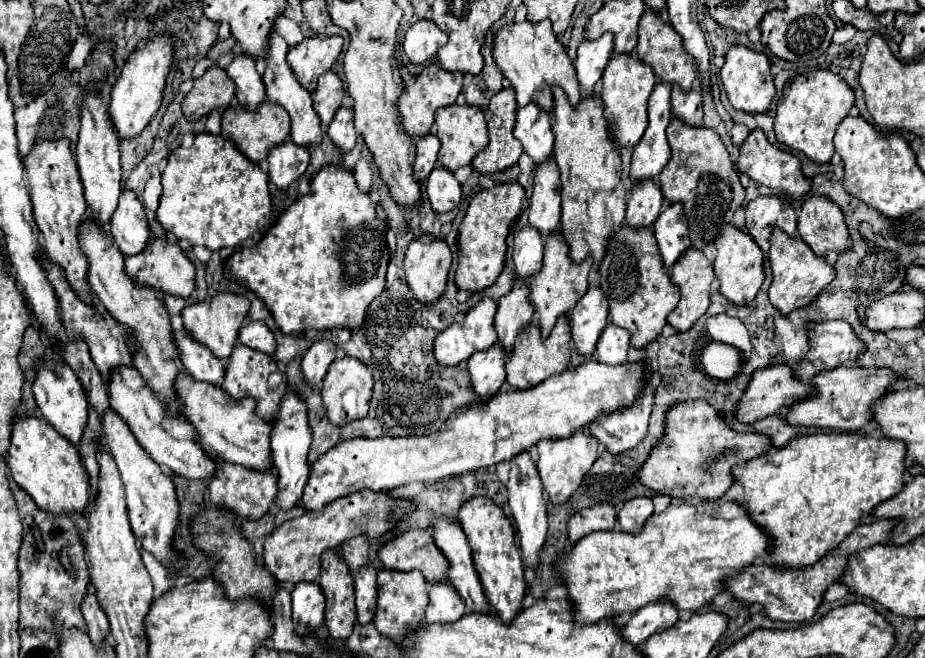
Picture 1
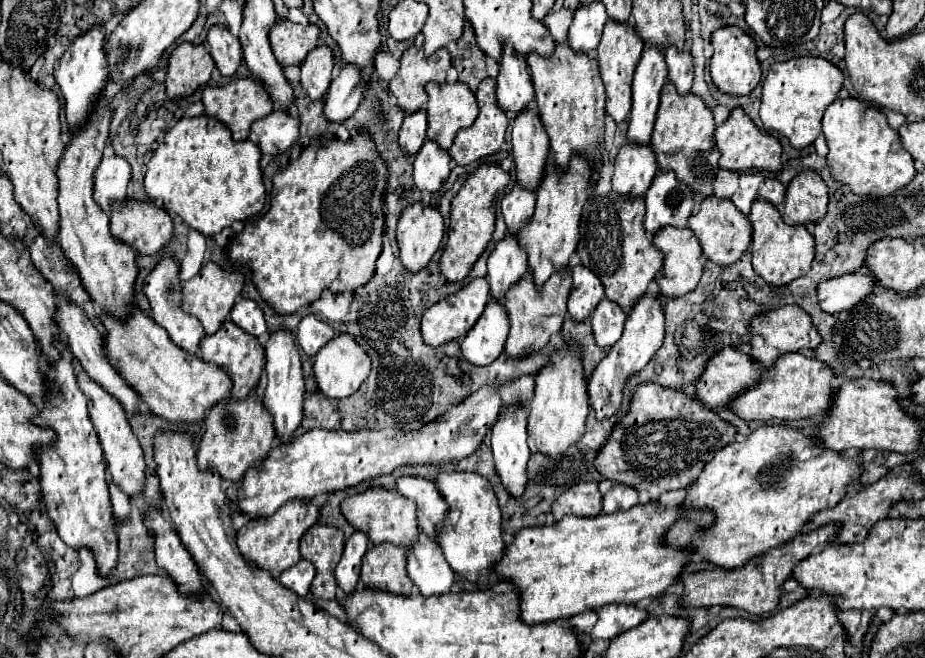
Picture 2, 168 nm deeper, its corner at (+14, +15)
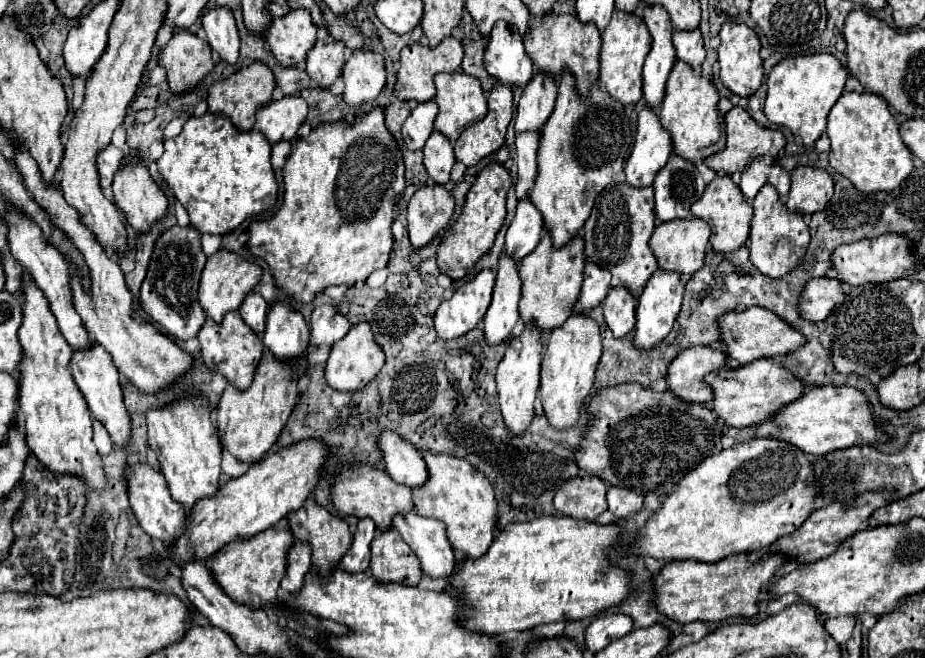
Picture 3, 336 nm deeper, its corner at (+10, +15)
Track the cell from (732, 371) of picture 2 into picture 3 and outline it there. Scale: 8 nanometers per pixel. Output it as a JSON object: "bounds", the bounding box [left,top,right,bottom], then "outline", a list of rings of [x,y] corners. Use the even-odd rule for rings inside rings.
{"bounds":[666,347,730,403],"outline":[[[690,347],[682,349],[674,361],[668,365],[666,385],[676,397],[688,403],[710,403],[712,391],[704,383],[704,375],[712,369],[730,367],[726,353],[710,347]]]}

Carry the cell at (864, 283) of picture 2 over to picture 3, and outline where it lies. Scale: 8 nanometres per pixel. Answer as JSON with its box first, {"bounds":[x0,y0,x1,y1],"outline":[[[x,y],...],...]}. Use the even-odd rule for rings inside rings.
{"bounds":[798,277,844,323],"outline":[[[828,277],[810,279],[802,289],[802,297],[798,297],[800,315],[812,323],[824,321],[828,313],[842,299],[844,299],[844,289],[838,279],[828,279]]]}

